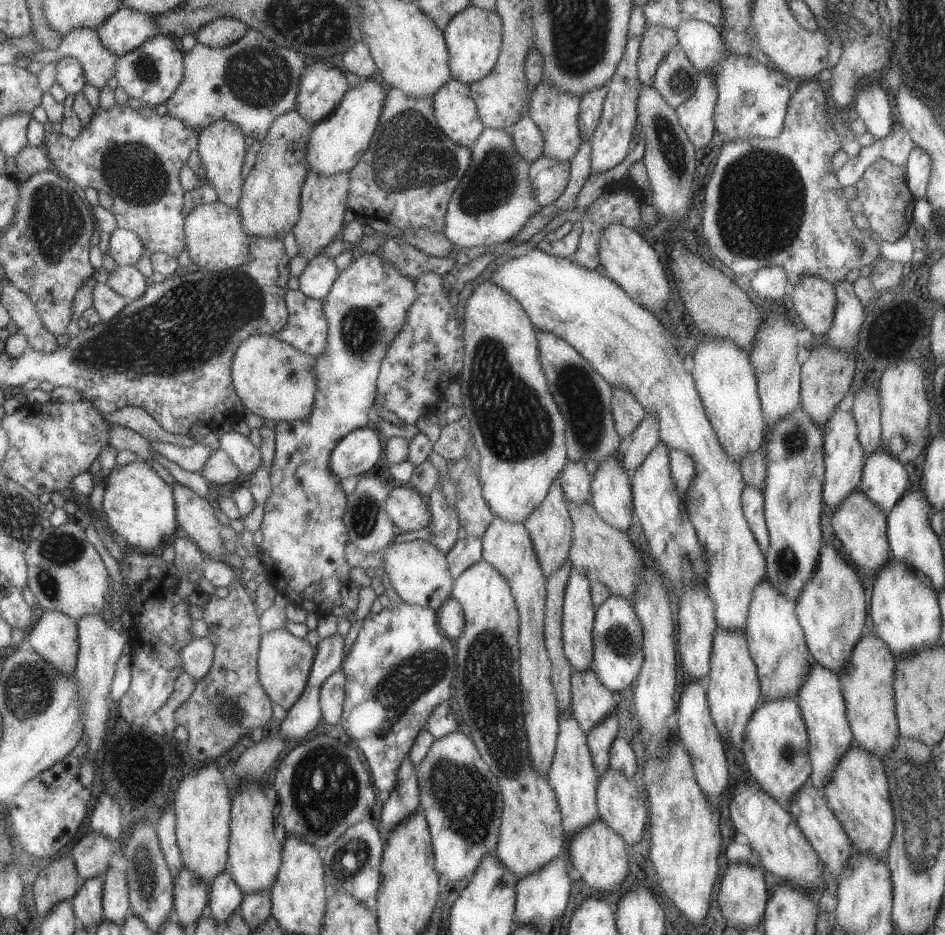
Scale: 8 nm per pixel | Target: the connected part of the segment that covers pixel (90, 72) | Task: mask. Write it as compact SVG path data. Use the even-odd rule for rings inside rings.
M81 27L63 36L56 50L43 49L26 56L44 66L62 57L76 58L82 64L87 84L100 91L108 85L109 79L115 76L116 60L119 58L100 42L96 29Z

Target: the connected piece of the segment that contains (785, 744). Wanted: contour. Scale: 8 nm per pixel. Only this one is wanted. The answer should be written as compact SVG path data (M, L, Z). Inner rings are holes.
M796 698L760 701L754 712L751 712L750 720L747 722L742 752L750 776L759 784L759 787L787 807L786 804L789 804L789 800L795 795L795 792L811 778L813 773L807 726Z

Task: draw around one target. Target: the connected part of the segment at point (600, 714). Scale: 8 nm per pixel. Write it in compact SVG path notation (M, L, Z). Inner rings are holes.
M574 669L571 678L571 713L584 732L616 710L614 693L600 682L594 669Z

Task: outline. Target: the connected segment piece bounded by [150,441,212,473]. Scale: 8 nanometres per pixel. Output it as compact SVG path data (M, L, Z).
M152 441L150 444L154 450L177 463L186 471L199 473L205 468L207 458L212 450L201 443L196 443L192 448L182 448L162 441Z

